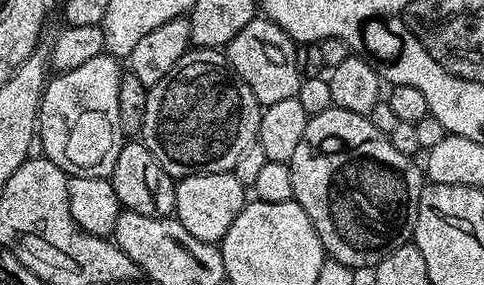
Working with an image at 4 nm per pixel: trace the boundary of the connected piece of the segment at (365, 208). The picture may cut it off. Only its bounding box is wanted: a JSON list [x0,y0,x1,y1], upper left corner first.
[288,106,423,268]

